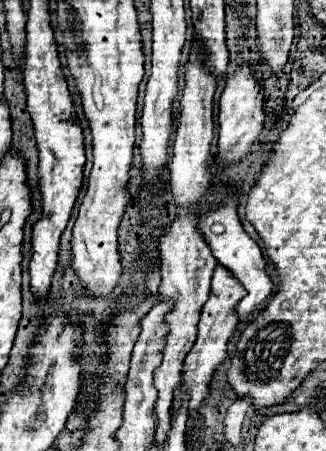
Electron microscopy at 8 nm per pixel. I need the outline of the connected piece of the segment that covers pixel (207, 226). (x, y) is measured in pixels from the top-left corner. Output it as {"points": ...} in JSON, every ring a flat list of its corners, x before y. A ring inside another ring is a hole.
{"points":[[234,199,224,201,224,205,218,207,218,209,214,209,214,211,206,211,206,219,202,219,200,227,206,233,206,241,210,241,210,249,214,253,214,257,218,259,218,263,224,265,224,267,228,267,234,273,234,277,248,291,248,295,236,305,238,319,246,321,252,315,252,311,272,295,274,283,272,283,272,279,268,275,266,259,262,257,262,251,258,247,258,243,252,237,248,237,246,231,242,229,238,213,236,213,236,201]]}

